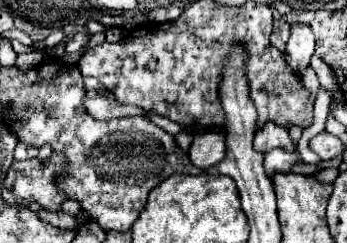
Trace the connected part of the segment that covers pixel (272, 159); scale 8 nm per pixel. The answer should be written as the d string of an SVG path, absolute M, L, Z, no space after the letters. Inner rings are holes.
M275 148L271 152L265 154L265 160L263 160L263 168L265 168L265 174L269 178L273 178L275 174L279 172L289 172L293 164L299 162L299 154L297 152L283 152L281 148Z

